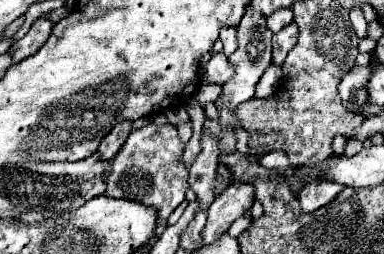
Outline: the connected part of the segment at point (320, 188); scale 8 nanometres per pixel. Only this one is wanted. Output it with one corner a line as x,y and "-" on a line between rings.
322,179
322,183
310,183
310,187
302,187
298,201
304,213
312,213
326,203
330,203
344,187
340,183
334,183
330,179

